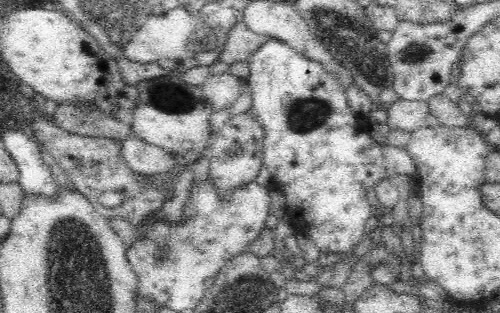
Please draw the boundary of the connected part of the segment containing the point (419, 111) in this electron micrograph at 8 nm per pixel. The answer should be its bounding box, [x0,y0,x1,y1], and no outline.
[387,99,429,133]

